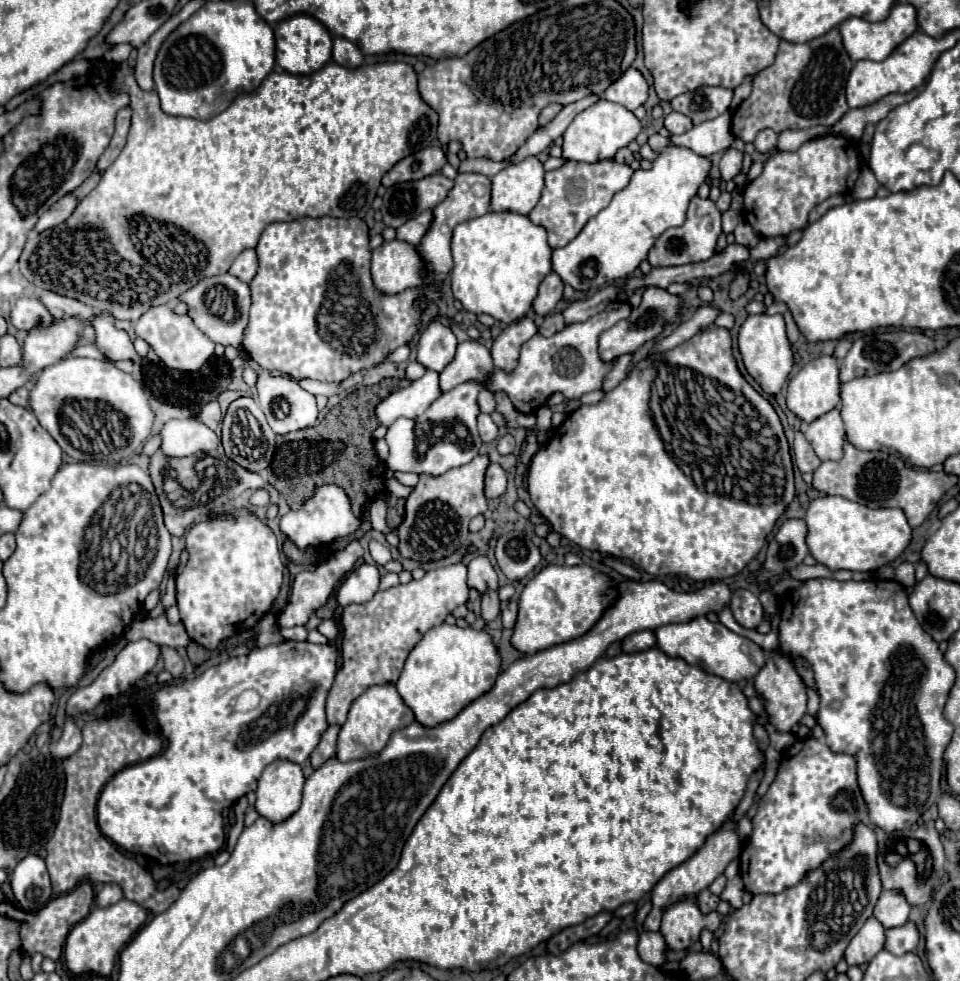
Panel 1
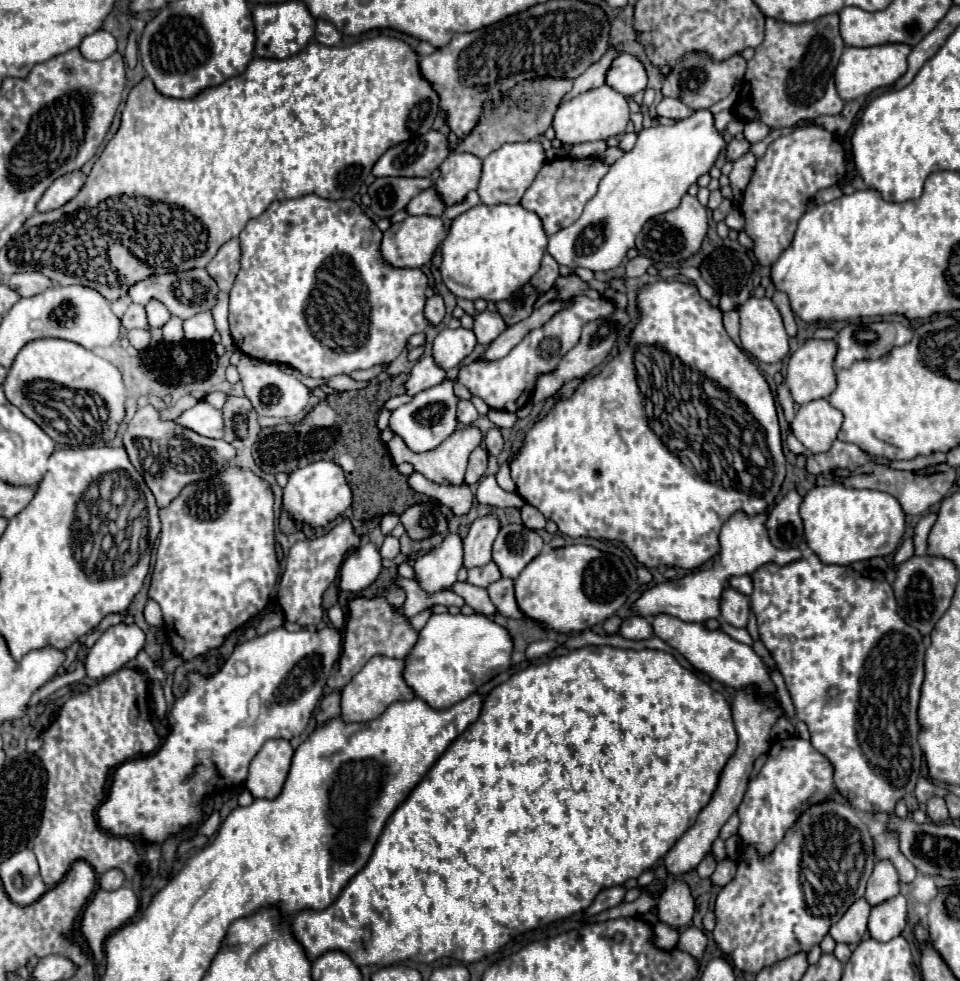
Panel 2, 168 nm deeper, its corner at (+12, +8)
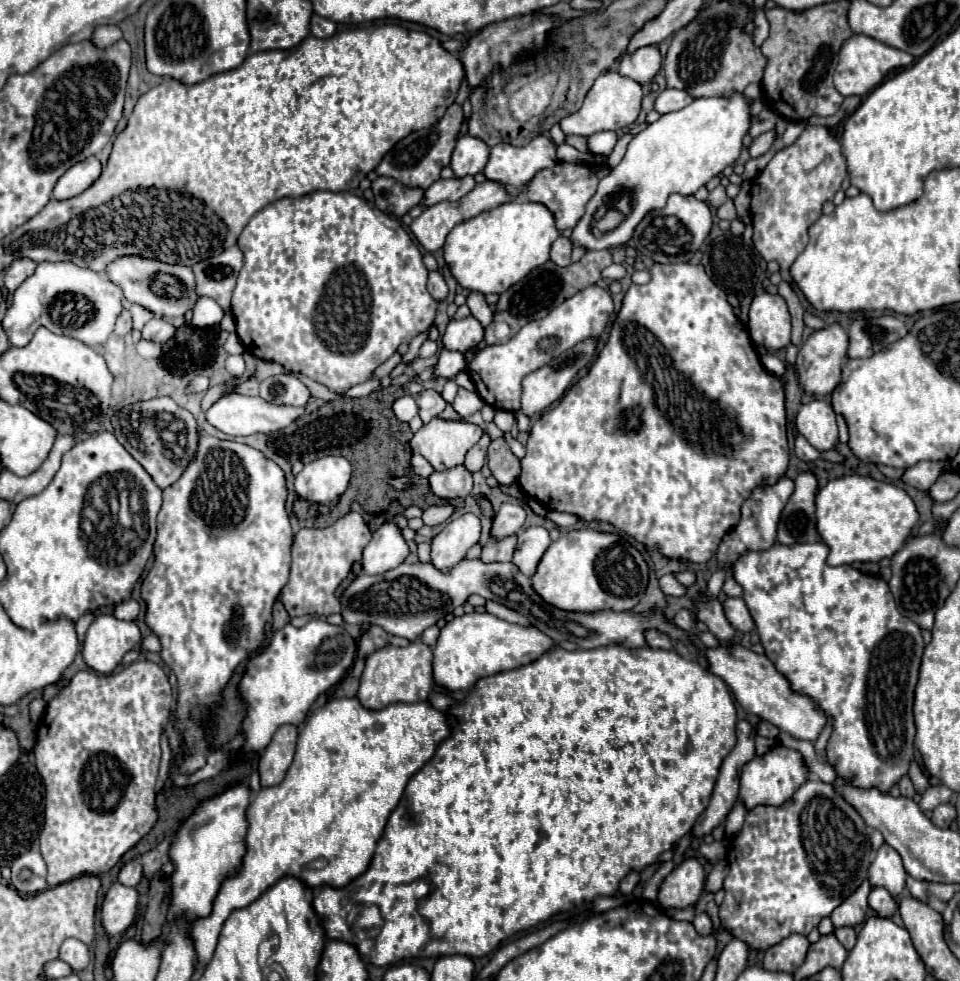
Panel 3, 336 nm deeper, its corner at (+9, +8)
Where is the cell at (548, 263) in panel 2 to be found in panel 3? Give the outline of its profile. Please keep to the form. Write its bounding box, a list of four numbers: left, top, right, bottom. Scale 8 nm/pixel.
[551,236,573,266]

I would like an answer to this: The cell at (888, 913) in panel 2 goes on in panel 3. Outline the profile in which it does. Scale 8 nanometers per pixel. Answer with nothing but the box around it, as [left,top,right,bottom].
[869,888,897,916]

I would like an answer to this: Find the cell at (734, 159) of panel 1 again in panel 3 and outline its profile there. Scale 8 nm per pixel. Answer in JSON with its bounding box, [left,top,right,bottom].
[749,130,777,158]

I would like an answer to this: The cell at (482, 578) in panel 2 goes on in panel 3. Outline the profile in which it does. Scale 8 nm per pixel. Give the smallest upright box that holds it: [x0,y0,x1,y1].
[481,534,517,562]

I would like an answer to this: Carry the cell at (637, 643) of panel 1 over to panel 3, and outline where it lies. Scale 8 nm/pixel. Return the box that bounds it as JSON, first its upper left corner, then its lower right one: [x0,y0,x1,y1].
[645,630,673,650]

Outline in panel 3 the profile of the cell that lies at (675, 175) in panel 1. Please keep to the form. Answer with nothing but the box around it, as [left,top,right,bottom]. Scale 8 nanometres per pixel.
[573,92,751,250]

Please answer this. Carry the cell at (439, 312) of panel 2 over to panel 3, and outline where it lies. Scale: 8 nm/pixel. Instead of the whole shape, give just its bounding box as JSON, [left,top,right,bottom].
[427,270,447,300]

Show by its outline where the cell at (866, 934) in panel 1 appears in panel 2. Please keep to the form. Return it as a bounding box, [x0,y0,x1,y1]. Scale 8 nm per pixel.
[830,898,870,946]

